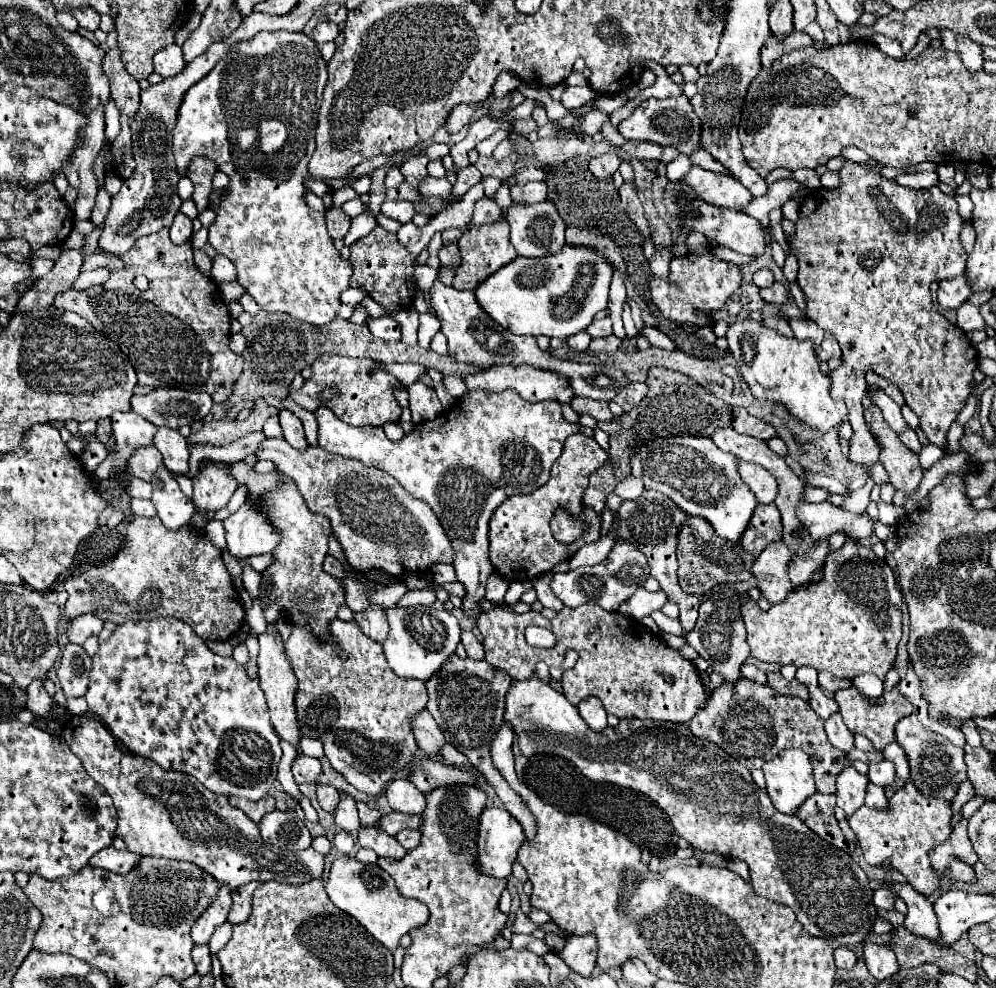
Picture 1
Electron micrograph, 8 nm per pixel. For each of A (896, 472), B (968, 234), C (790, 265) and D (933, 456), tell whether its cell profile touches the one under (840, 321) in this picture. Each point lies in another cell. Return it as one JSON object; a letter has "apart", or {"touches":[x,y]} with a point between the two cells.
{"A":{"touches":[872,435]},"B":{"touches":[960,240]},"C":{"touches":[798,266]},"D":{"touches":[935,444]}}

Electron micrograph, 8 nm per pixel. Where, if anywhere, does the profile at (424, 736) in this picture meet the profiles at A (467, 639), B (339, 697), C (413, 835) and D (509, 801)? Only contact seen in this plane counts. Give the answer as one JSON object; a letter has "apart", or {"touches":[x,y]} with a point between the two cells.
{"A":"apart","B":{"touches":[413,728]},"C":"apart","D":{"touches":[437,725]}}

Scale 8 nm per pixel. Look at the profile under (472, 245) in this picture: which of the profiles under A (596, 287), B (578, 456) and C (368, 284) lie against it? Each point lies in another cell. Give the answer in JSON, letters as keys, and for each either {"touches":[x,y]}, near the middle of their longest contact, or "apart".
{"A":{"touches":[494,272]},"B":"apart","C":"apart"}

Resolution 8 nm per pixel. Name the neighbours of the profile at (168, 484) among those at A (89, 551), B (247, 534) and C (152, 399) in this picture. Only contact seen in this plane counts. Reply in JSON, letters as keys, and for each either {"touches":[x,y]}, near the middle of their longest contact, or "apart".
{"A":{"touches":[166,526]},"B":"apart","C":"apart"}

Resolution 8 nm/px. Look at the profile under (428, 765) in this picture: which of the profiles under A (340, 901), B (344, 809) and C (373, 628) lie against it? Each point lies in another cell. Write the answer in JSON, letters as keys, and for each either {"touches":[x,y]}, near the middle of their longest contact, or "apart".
{"A":"apart","B":"apart","C":"apart"}

